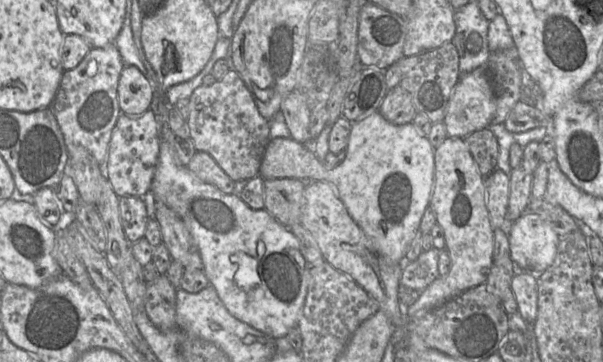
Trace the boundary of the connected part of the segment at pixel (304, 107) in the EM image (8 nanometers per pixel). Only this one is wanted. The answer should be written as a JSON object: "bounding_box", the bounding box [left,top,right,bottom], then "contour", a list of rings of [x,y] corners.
{"bounding_box":[281,90,315,145],"contour":[[[296,90],[289,93],[281,103],[281,112],[292,139],[306,145],[315,139],[309,132],[311,110],[301,93]]]}

